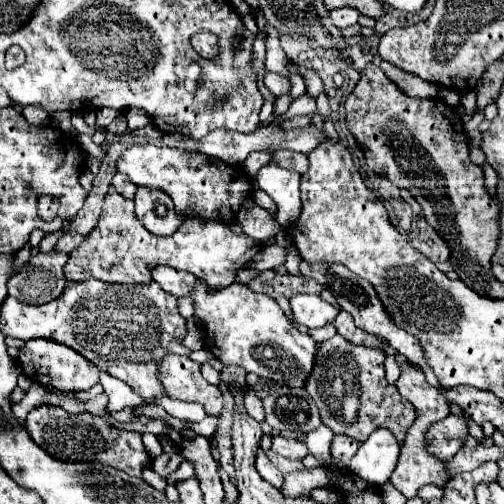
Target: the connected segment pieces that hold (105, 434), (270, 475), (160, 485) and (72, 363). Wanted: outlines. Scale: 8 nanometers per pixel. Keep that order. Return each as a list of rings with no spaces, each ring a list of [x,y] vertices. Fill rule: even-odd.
[[[41,406],[29,412],[25,420],[31,438],[47,450],[51,456],[59,460],[77,460],[77,462],[91,462],[97,460],[105,466],[113,466],[117,470],[127,472],[129,476],[141,476],[143,464],[149,460],[149,454],[141,442],[139,432],[125,432],[119,428],[109,426],[103,418],[83,412],[83,414],[69,414],[59,406]]]
[[[263,450],[257,452],[257,472],[271,486],[275,486],[275,488],[281,488],[283,486],[283,474],[269,462],[269,458],[263,454]]]
[[[145,466],[145,470],[143,470],[143,480],[145,480],[149,486],[153,486],[155,490],[161,490],[161,492],[165,490],[165,484],[167,484],[165,478],[161,478],[159,474],[155,474],[151,466]]]
[[[27,340],[17,360],[25,376],[41,386],[53,386],[57,390],[89,390],[99,382],[99,368],[95,364],[79,356],[73,348],[55,344],[55,340]]]

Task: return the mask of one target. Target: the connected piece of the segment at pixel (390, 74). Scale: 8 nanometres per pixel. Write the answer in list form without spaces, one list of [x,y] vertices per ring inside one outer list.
[[[381,62],[379,66],[387,74],[387,78],[393,80],[405,94],[417,96],[417,98],[435,98],[435,94],[437,94],[435,84],[431,84],[431,82],[411,74],[411,72],[403,72],[401,68],[391,66],[391,62]]]

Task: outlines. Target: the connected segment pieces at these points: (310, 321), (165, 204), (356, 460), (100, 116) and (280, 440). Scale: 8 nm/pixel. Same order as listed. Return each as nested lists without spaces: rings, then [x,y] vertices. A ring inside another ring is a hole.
[[[295,294],[291,296],[289,302],[293,310],[293,320],[307,328],[321,328],[333,322],[339,312],[337,308],[333,308],[321,296],[315,294]]]
[[[143,186],[135,192],[135,214],[149,232],[159,236],[173,234],[183,222],[183,214],[175,212],[173,200],[163,190]]]
[[[377,428],[357,450],[357,454],[351,458],[351,472],[367,480],[369,484],[381,486],[389,480],[391,472],[397,466],[399,458],[399,442],[387,428]]]
[[[101,108],[97,110],[97,126],[109,126],[121,112],[115,108]]]
[[[277,436],[273,438],[273,446],[271,446],[277,454],[281,456],[287,456],[287,458],[293,458],[293,460],[301,460],[303,456],[309,454],[307,446],[299,440],[293,440],[293,438],[283,438],[283,436]]]

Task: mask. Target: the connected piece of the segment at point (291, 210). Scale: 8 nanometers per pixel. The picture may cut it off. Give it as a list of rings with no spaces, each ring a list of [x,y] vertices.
[[[265,164],[257,174],[259,188],[265,190],[277,204],[277,222],[287,228],[299,212],[301,212],[301,198],[299,198],[299,182],[301,174],[293,170],[279,168],[275,164]]]

